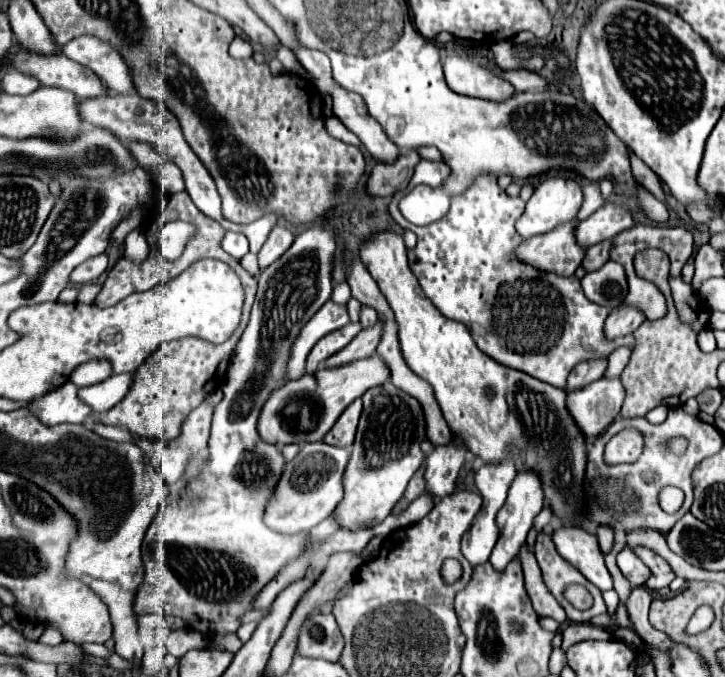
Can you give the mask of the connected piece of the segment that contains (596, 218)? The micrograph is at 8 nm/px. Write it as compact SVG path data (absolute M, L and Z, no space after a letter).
M607 202L605 206L601 206L595 214L591 214L587 220L579 222L577 226L577 240L579 244L583 244L585 248L615 238L619 232L629 230L629 226L635 226L635 218L629 212L629 208Z

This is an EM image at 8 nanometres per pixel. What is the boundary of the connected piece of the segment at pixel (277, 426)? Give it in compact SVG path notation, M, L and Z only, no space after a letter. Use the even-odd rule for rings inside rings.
M379 354L355 360L337 368L323 368L315 374L303 374L297 380L285 382L277 388L265 402L259 416L259 434L265 442L285 446L285 444L307 444L319 442L333 428L343 410L369 388L383 384L391 376L389 366Z

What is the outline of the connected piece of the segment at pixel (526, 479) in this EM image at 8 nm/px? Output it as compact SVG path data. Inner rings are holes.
M525 472L525 474L519 474L511 488L509 488L509 496L507 496L507 502L505 506L499 510L497 514L497 524L499 524L499 542L495 544L495 550L491 552L491 558L489 562L493 564L493 568L497 572L503 572L503 568L519 556L519 550L521 546L525 544L525 538L527 538L527 532L531 530L531 524L533 524L533 518L541 512L543 508L543 490L541 490L541 484L539 484L539 478L531 472Z

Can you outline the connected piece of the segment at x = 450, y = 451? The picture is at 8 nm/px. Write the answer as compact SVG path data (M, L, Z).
M439 446L425 458L425 492L435 500L451 496L461 466L465 464L465 446Z

